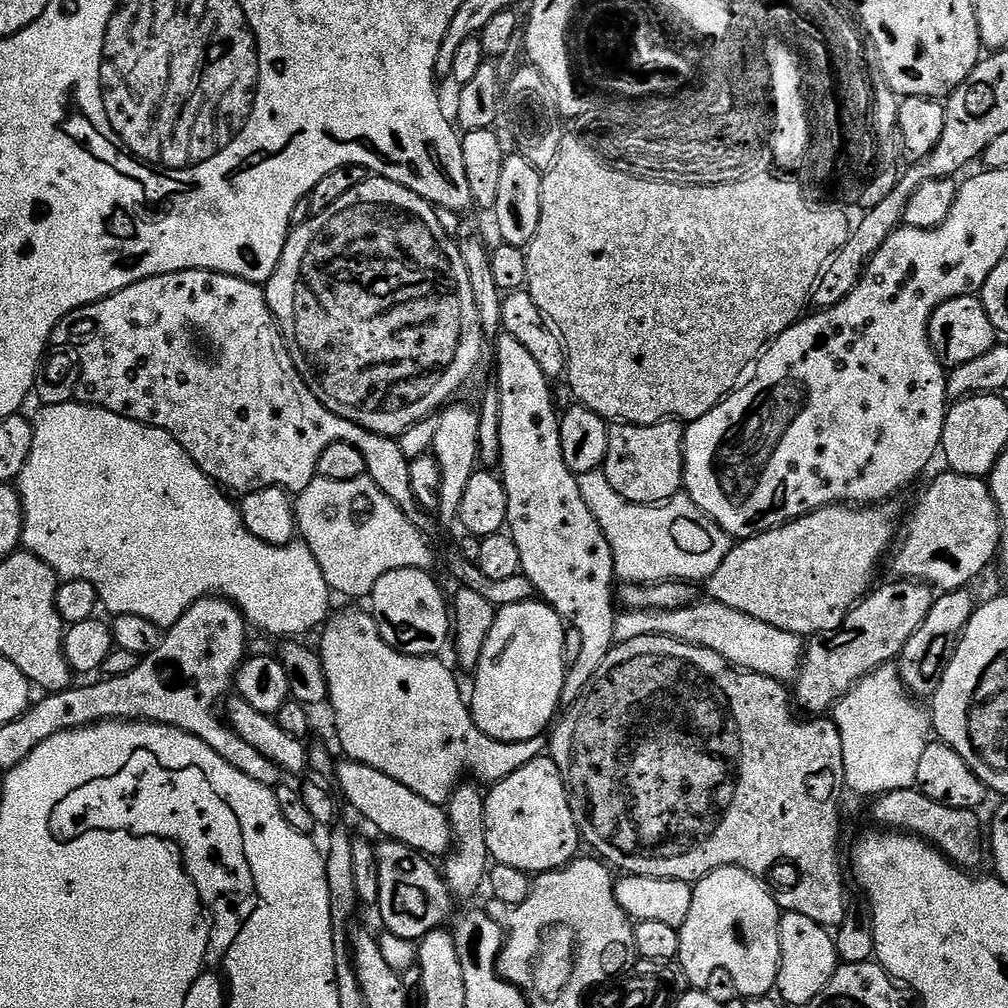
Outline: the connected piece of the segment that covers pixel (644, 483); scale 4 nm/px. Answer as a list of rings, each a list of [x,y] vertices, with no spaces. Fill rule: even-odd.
[[[679,420],[657,424],[621,424],[610,427],[610,450],[603,471],[624,500],[632,504],[666,504],[681,495],[684,486],[684,430]]]

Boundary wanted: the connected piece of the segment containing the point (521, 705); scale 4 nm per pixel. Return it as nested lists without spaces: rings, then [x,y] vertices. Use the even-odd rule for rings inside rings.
[[[536,598],[497,611],[494,626],[490,626],[490,638],[486,638],[486,646],[482,646],[482,658],[474,673],[476,685],[472,688],[472,696],[470,692],[472,717],[478,730],[482,730],[491,740],[511,744],[544,736],[549,731],[550,725],[557,719],[556,708],[561,707],[560,696],[564,692],[565,631],[566,624],[560,615],[549,604]]]

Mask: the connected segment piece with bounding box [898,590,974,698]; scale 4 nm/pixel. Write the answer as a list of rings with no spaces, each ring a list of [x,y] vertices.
[[[961,590],[937,595],[930,614],[926,614],[926,622],[922,622],[918,630],[914,630],[914,638],[910,638],[910,642],[906,642],[906,646],[900,652],[898,657],[900,677],[913,697],[931,698],[938,690],[944,667],[950,662],[956,644],[960,641],[960,635],[970,622],[974,611],[970,593],[971,591]]]

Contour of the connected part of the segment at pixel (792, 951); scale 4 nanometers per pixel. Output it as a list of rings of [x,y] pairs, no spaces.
[[[784,912],[780,917],[780,969],[776,979],[775,991],[780,992],[779,999],[788,1004],[807,1006],[822,990],[826,990],[826,982],[834,978],[838,967],[836,941],[833,933],[823,928],[814,918],[806,918],[806,914]]]

